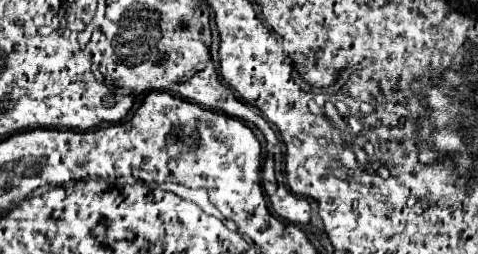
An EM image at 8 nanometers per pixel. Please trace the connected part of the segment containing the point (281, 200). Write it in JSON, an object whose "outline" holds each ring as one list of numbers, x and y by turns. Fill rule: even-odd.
{"outline":[[281,183,277,185,277,191,269,197,271,199,271,205,273,205,273,211,289,221,289,223,297,223,297,225,305,225,309,223,309,213,311,213,311,207,309,207,309,201,305,197,297,197,297,195,291,195,289,189]]}

